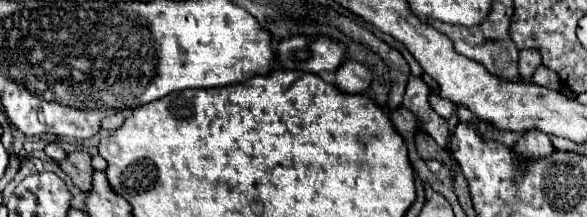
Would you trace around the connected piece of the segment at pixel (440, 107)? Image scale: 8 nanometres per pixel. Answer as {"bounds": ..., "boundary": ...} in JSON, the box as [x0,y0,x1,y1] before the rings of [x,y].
{"bounds":[429,90,457,118],"boundary":[[[430,90],[429,101],[434,111],[444,118],[451,117],[457,110],[457,106],[454,103],[448,101],[448,99],[445,101],[439,95],[434,94],[432,90]]]}

